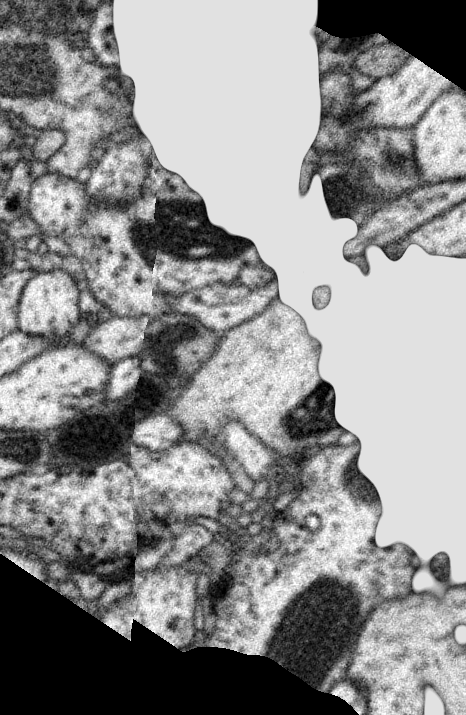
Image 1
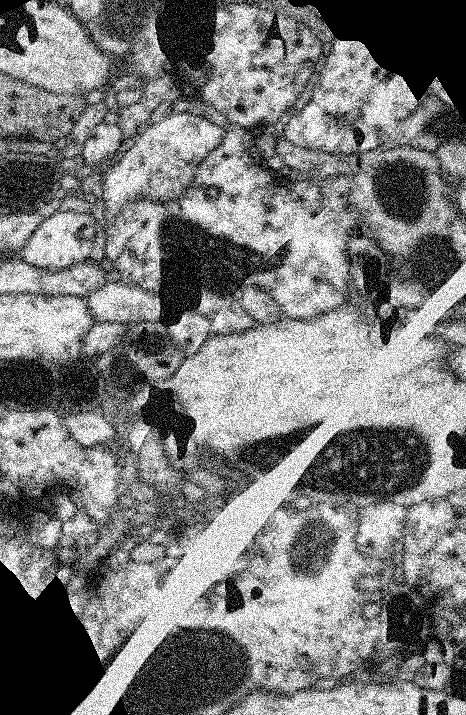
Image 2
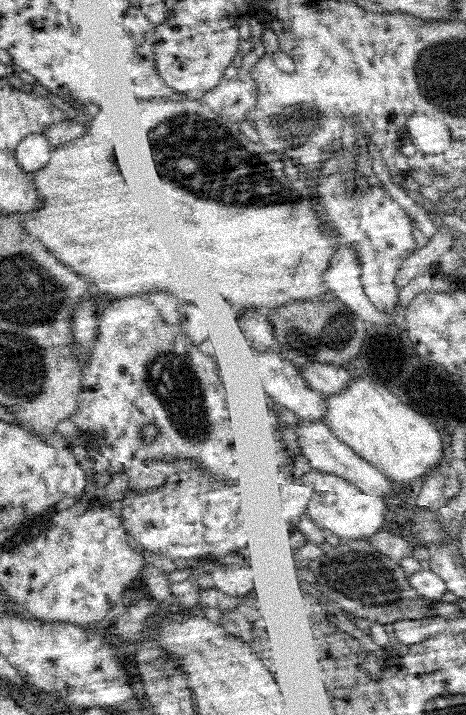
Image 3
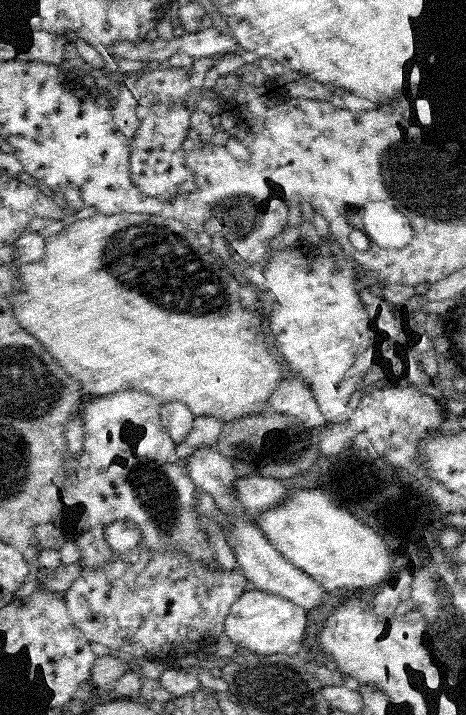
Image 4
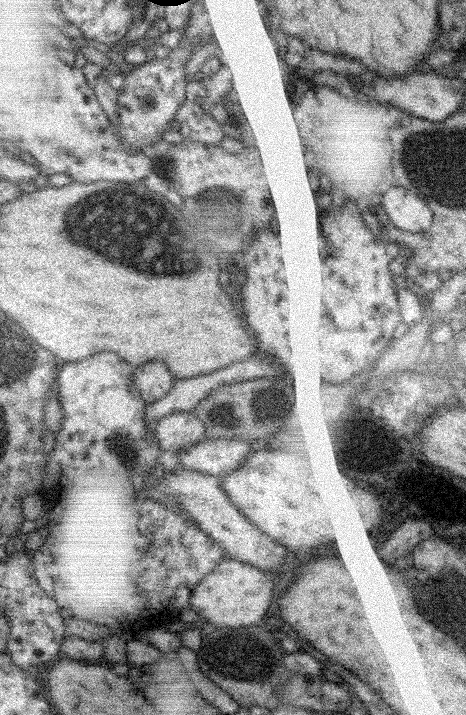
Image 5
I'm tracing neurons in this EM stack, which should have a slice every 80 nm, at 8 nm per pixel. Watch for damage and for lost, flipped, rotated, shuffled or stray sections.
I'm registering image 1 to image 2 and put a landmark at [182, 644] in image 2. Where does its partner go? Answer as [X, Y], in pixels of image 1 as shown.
[298, 608]

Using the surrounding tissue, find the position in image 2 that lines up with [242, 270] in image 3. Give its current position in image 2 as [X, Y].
[269, 364]

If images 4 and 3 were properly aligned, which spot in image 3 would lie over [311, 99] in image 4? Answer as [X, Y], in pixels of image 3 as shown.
[348, 7]

